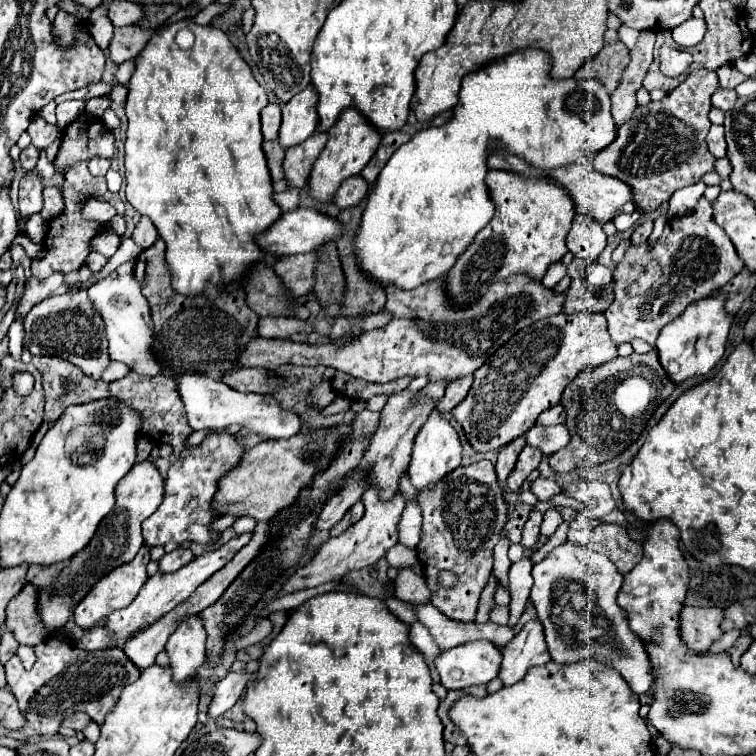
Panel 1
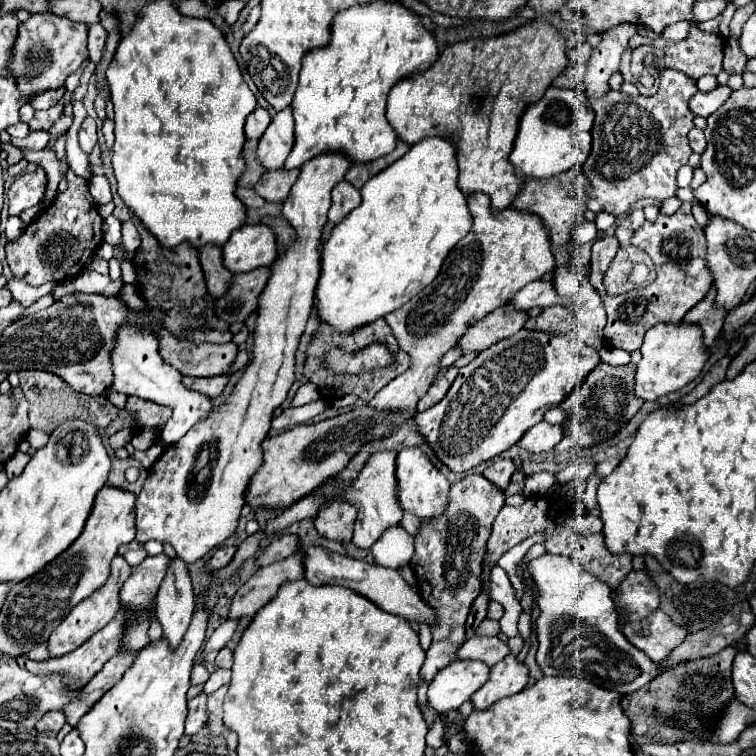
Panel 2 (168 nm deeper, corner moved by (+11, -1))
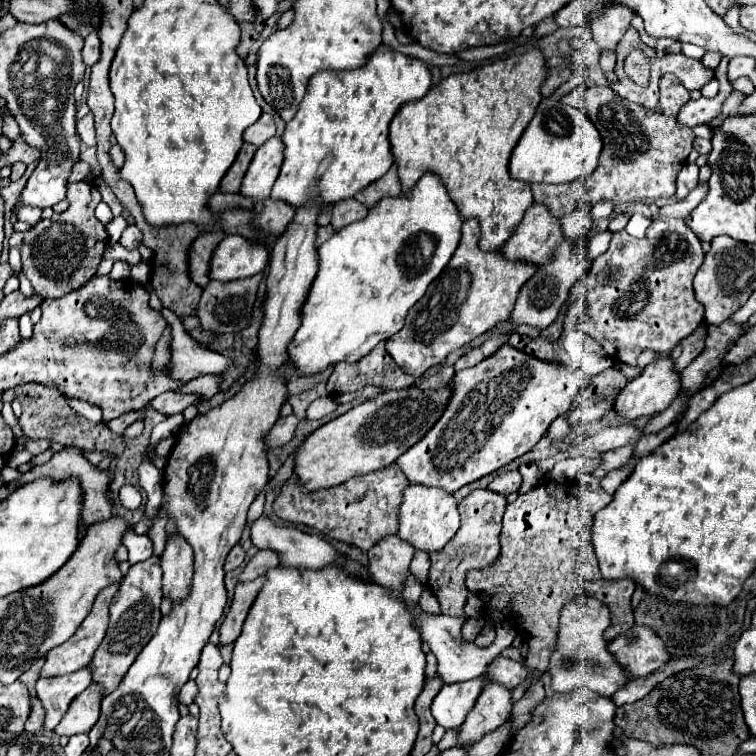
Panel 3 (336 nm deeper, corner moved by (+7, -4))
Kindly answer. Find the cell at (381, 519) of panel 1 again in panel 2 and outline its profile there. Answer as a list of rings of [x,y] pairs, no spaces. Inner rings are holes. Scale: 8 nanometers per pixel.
[[[297,553],[273,565],[257,569],[255,575],[237,589],[229,609],[229,619],[253,617],[265,603],[269,603],[275,597],[277,587],[281,583],[295,579],[303,579],[303,563],[301,555]]]

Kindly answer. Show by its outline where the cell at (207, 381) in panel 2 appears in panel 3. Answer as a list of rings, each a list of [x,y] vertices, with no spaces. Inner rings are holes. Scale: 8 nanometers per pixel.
[[[165,392],[157,398],[153,398],[153,408],[157,408],[159,412],[165,412],[165,414],[177,414],[177,412],[183,412],[187,406],[191,404],[199,404],[201,402],[201,396],[199,394],[181,394],[181,392]]]

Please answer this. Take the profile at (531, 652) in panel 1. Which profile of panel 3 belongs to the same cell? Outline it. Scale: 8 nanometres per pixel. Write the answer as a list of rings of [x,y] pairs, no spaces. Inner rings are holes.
[[[495,680],[485,684],[473,710],[469,712],[467,720],[461,724],[459,746],[475,742],[483,734],[501,726],[511,716],[511,708],[513,708],[511,694],[513,694],[511,688],[507,688]]]

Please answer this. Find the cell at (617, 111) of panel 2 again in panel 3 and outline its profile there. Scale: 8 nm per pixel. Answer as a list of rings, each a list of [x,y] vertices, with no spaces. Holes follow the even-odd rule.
[[[665,74],[659,80],[659,90],[661,98],[657,108],[653,110],[621,98],[609,86],[575,88],[567,96],[563,96],[561,100],[565,104],[579,108],[599,130],[603,140],[599,166],[591,176],[587,176],[585,186],[581,184],[581,180],[569,184],[531,184],[535,202],[545,204],[553,216],[561,218],[577,206],[583,194],[585,200],[589,200],[591,204],[597,204],[599,200],[623,204],[671,198],[675,194],[675,178],[683,168],[689,152],[693,150],[695,140],[693,130],[677,122],[679,108],[691,100],[691,94],[689,90],[685,90],[685,86],[681,86],[675,74]]]

